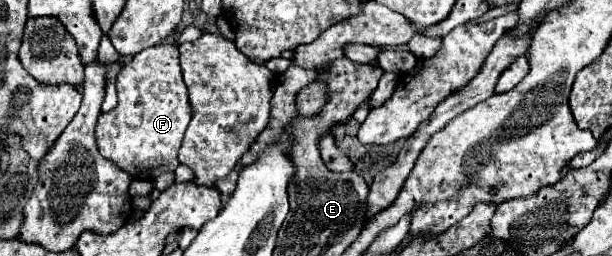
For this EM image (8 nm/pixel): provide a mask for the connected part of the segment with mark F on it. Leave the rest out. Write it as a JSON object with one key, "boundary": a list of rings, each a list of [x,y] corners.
{"boundary":[[[155,45],[133,55],[117,77],[117,97],[117,107],[101,113],[97,119],[95,139],[99,153],[133,179],[153,181],[159,173],[175,171],[183,133],[191,121],[177,47]]]}

